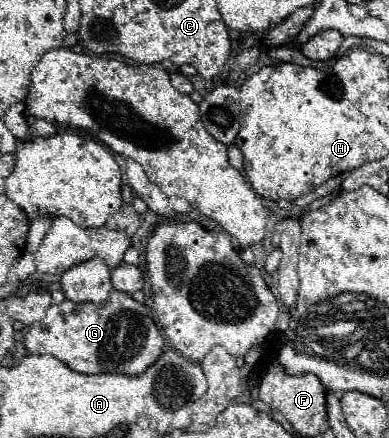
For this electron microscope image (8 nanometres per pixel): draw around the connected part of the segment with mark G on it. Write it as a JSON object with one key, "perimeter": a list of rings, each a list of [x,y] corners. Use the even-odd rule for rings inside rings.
{"perimeter":[[[111,291],[109,299],[99,305],[89,303],[89,301],[75,303],[71,299],[65,299],[59,305],[51,305],[41,323],[35,323],[27,333],[29,353],[53,355],[79,373],[113,371],[113,373],[125,373],[125,375],[139,375],[163,353],[163,345],[165,345],[163,335],[157,323],[153,321],[151,309],[147,305],[137,303],[129,293],[123,293],[123,291]]]}

